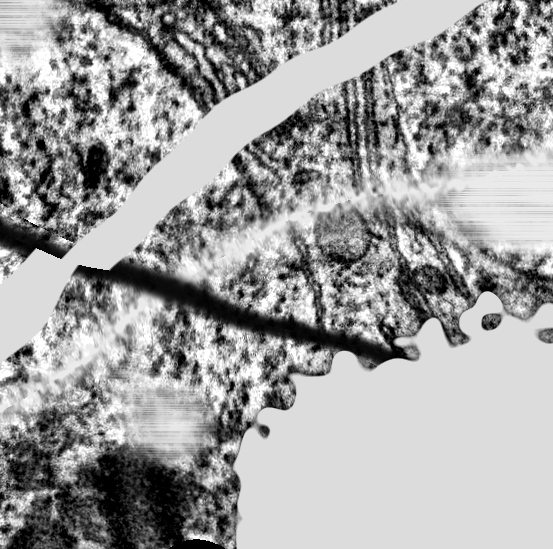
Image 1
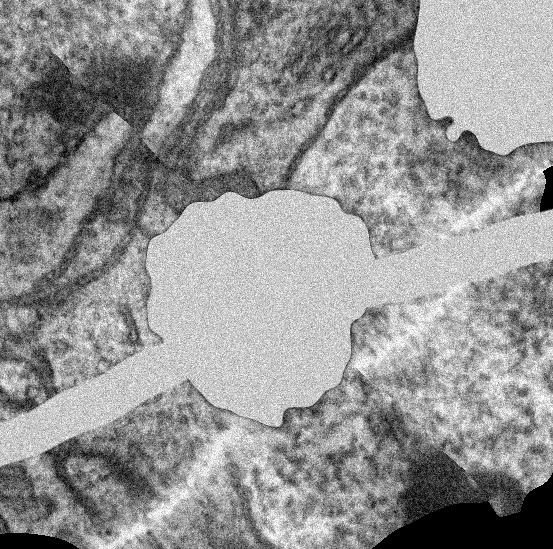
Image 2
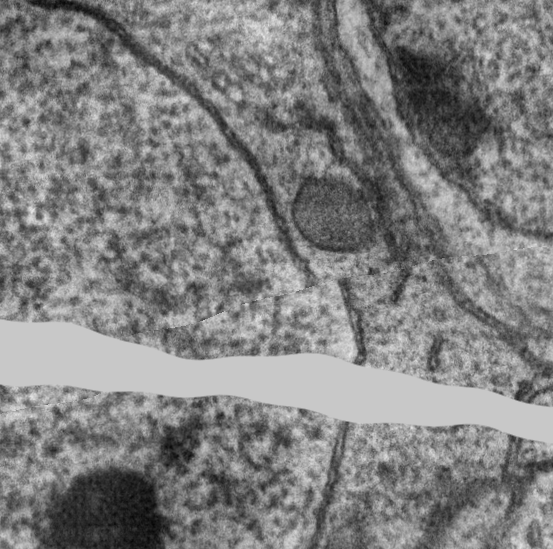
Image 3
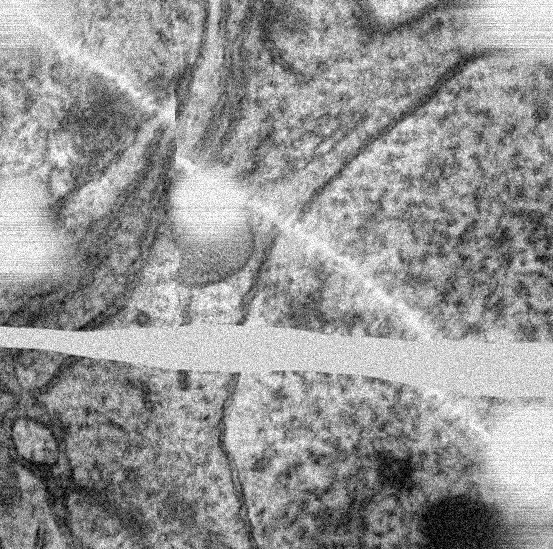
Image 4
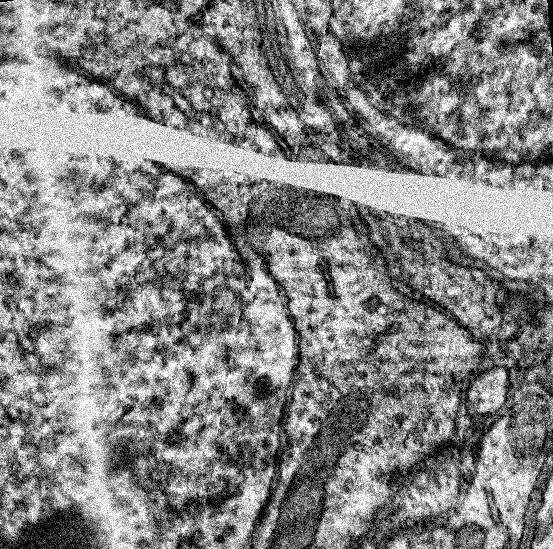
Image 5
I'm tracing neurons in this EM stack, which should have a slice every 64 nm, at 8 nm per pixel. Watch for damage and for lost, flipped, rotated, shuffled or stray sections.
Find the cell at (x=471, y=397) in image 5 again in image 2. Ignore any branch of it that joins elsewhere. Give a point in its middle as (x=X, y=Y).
(x=20, y=385)

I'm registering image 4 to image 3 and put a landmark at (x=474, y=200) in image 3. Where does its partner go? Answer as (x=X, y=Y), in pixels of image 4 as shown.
(x=73, y=196)

